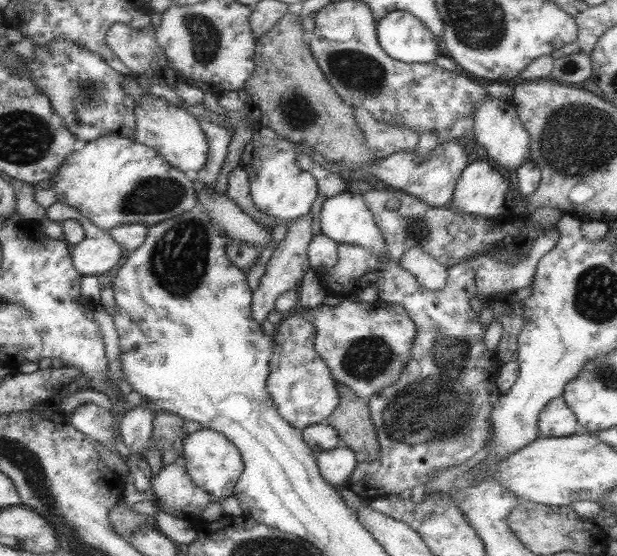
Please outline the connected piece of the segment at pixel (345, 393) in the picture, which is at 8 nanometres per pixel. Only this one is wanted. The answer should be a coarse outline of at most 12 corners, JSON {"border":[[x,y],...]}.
{"border":[[337,384],[339,404],[323,420],[357,462],[379,458],[369,402]]}

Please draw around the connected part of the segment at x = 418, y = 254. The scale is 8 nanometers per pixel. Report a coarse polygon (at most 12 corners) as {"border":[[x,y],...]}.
{"border":[[419,248],[397,264],[425,290],[443,290],[447,268]]}

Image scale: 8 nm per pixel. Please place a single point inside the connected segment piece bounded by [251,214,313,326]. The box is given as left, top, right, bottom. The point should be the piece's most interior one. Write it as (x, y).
(284, 271)

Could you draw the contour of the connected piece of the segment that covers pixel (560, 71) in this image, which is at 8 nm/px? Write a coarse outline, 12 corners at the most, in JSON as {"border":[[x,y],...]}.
{"border":[[585,52],[555,58],[549,80],[581,86],[591,76]]}

